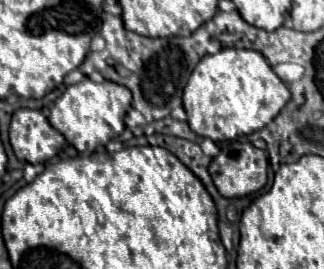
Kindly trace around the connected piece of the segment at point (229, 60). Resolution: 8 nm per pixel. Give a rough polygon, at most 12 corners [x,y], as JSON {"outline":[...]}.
{"outline":[[259,51],[203,57],[183,93],[219,143],[263,129],[291,93]]}

